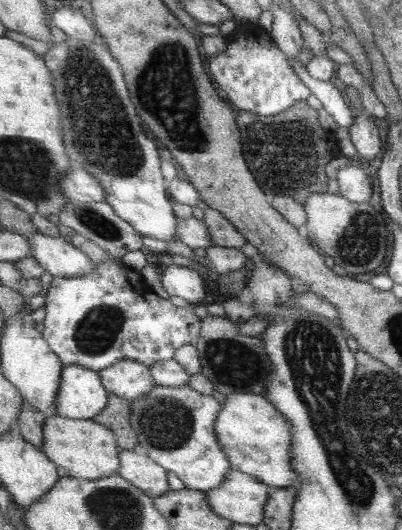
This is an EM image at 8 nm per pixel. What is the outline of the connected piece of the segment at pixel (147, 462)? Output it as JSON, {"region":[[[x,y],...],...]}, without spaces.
{"region":[[[136,449],[120,450],[119,474],[153,499],[167,494],[170,490],[167,470],[145,452],[139,454]]]}

